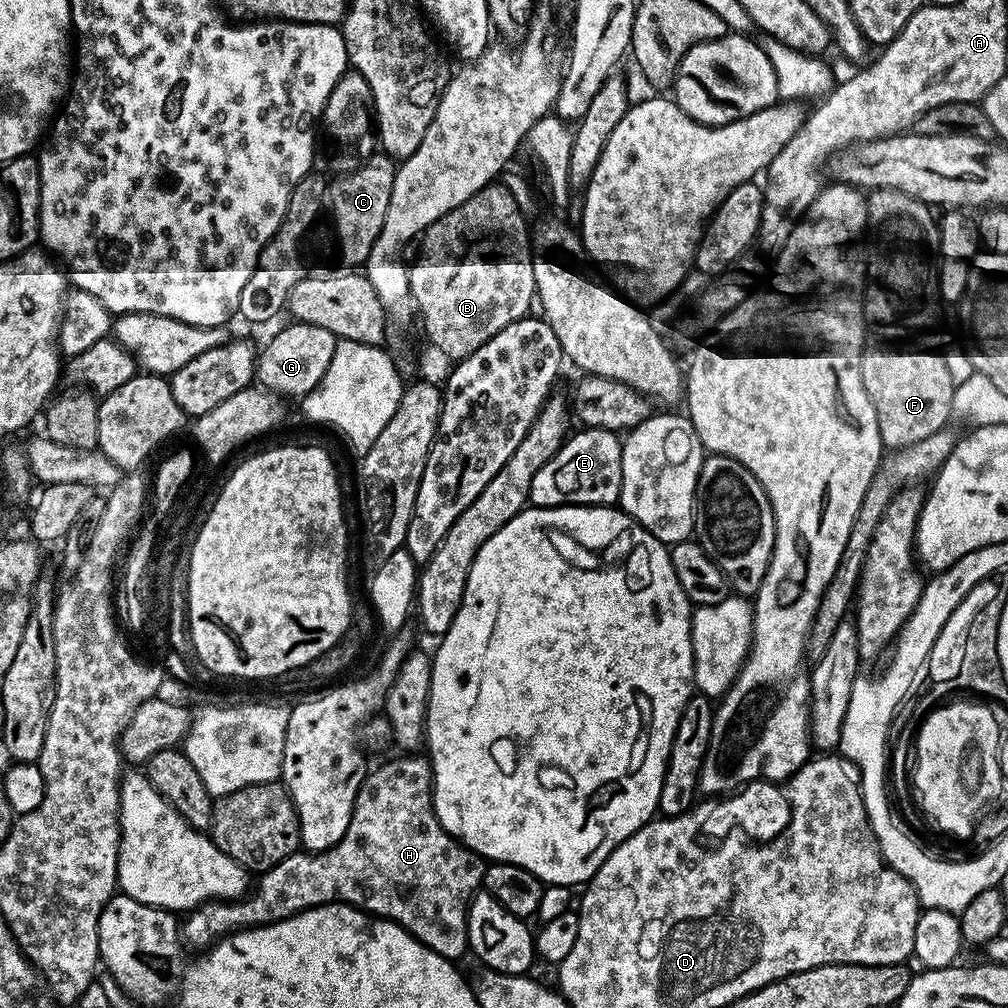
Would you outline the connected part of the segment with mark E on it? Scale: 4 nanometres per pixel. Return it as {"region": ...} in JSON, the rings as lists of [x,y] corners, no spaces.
{"region":[[[585,427],[580,431],[584,432],[573,431],[534,474],[528,499],[535,507],[557,508],[563,504],[612,506],[619,501],[624,449],[621,437],[605,428]]]}

